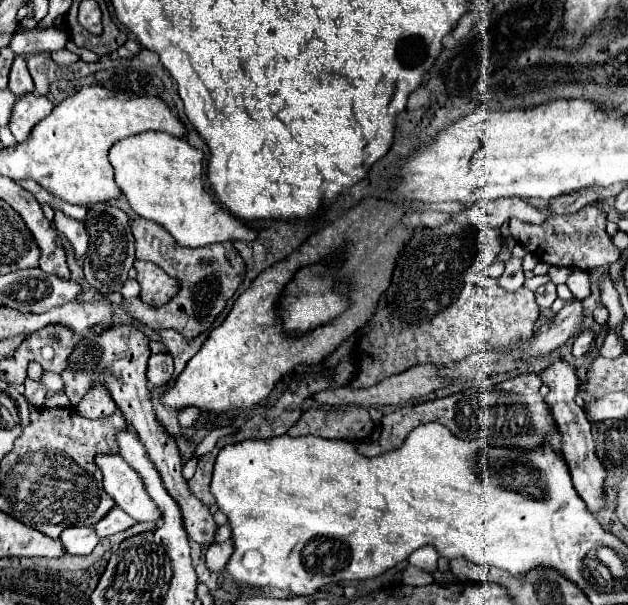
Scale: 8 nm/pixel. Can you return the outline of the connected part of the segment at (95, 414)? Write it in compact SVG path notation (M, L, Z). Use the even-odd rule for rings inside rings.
M93 387L77 405L77 413L87 419L99 419L107 417L117 411L117 405L113 399L109 399L109 393L105 393L105 387Z

